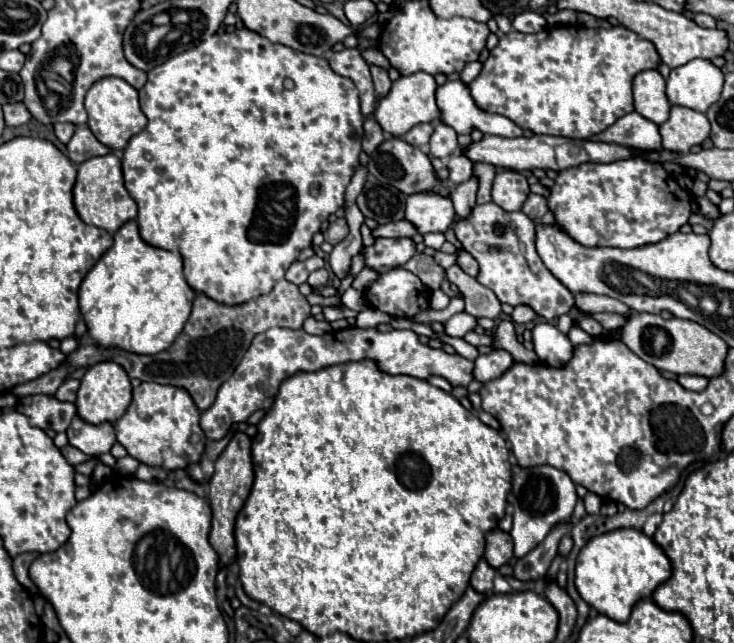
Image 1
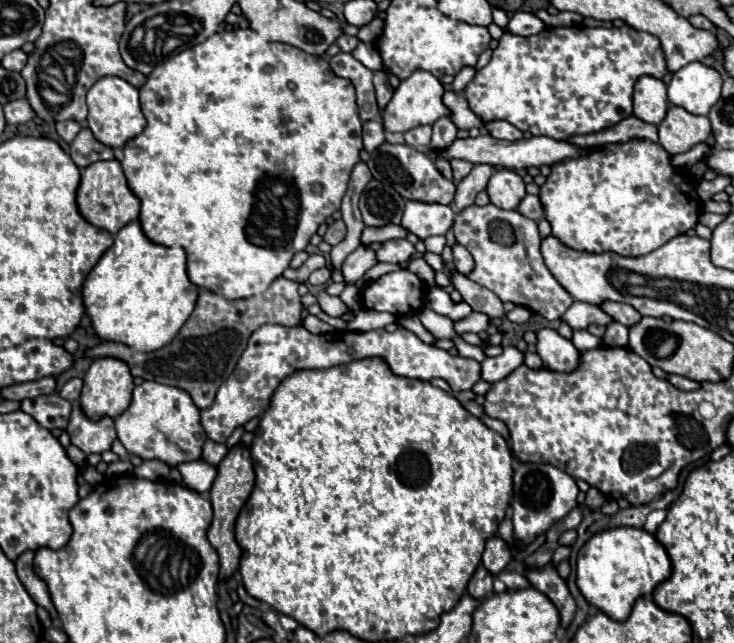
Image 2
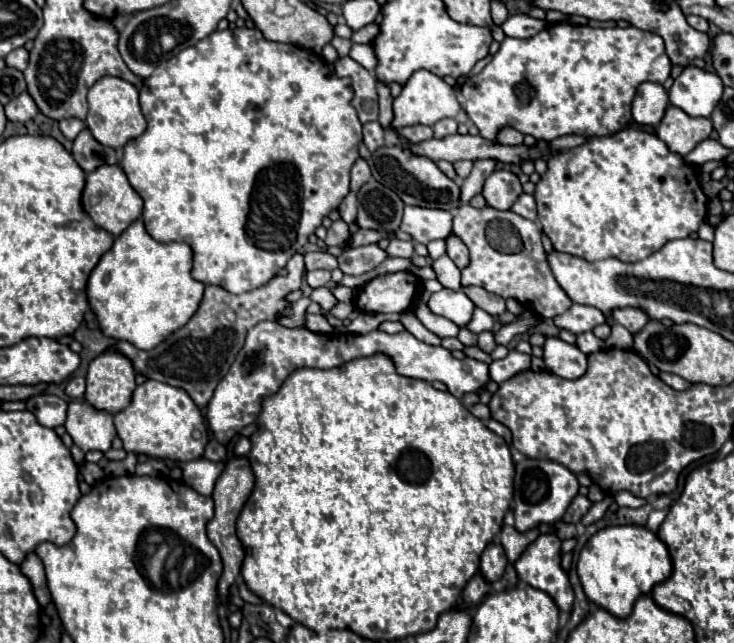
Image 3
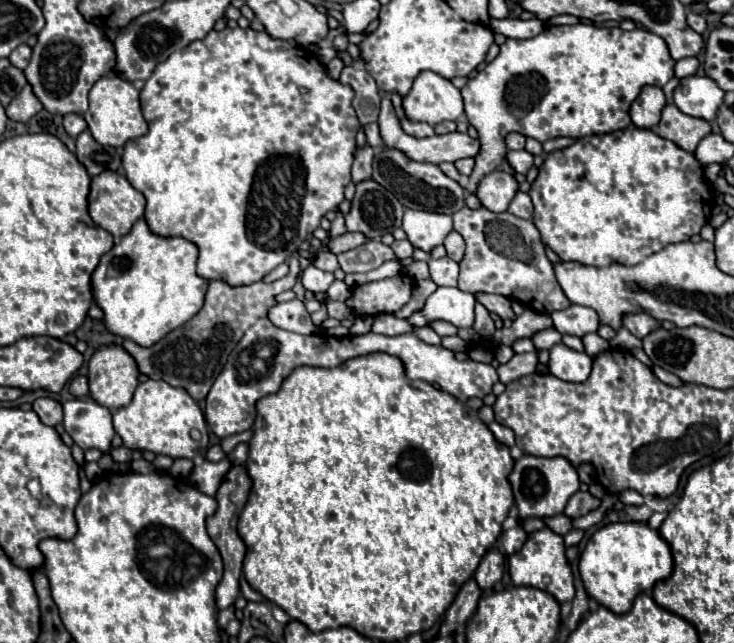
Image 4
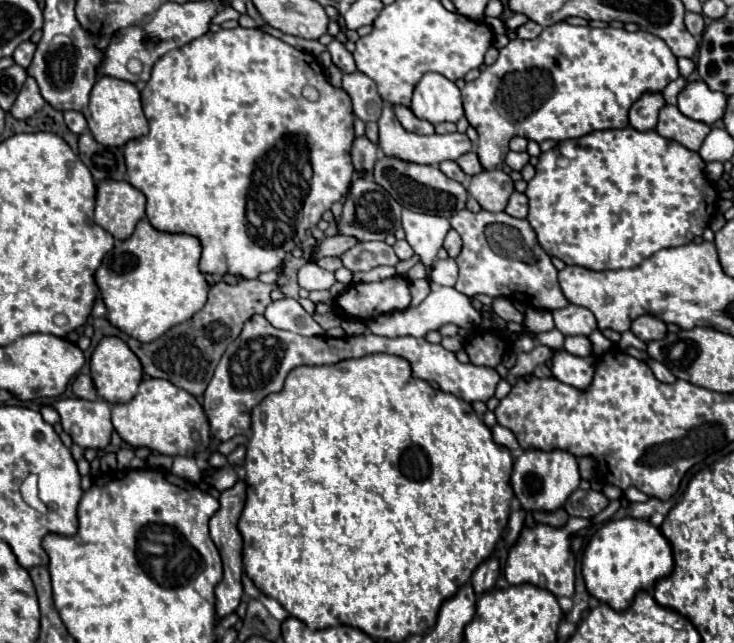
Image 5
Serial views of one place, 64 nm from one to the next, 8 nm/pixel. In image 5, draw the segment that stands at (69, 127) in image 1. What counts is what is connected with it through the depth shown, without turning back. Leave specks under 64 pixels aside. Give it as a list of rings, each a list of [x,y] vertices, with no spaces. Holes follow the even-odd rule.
[[[66,110],[66,112],[64,112],[64,122],[66,122],[66,126],[68,126],[74,134],[82,134],[82,132],[86,130],[86,118],[82,116],[82,112]]]

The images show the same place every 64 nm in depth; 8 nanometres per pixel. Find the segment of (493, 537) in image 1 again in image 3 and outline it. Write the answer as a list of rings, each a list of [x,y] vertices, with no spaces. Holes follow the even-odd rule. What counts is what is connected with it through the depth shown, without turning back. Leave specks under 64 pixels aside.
[[[496,542],[496,544],[490,544],[484,552],[482,552],[482,560],[480,560],[480,574],[484,576],[484,580],[488,580],[488,584],[496,582],[502,578],[504,574],[504,568],[508,564],[508,558],[502,550],[502,546]]]

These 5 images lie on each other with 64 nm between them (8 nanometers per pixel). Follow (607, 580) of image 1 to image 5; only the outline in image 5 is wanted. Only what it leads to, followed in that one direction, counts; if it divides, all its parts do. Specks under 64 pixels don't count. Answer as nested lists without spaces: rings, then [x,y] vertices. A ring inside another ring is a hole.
[[[622,518],[608,522],[596,538],[590,540],[582,558],[582,576],[588,592],[614,610],[626,610],[640,590],[652,590],[656,580],[668,576],[674,568],[672,548],[660,528],[648,520]]]

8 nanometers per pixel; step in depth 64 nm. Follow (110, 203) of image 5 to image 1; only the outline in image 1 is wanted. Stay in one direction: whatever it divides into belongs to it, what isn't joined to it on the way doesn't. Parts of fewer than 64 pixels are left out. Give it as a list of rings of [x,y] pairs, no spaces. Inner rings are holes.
[[[108,154],[108,156],[90,158],[84,164],[78,164],[78,178],[74,186],[74,206],[78,216],[86,224],[102,228],[110,234],[114,234],[122,224],[138,216],[138,206],[124,186],[120,158],[116,158],[114,154]]]

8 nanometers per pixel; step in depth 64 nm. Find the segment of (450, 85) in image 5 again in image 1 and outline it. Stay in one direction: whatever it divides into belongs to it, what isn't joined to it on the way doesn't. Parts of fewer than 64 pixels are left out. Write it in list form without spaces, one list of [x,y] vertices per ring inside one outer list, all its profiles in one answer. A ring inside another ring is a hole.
[[[416,72],[416,74],[410,74],[410,76],[400,76],[392,84],[390,94],[376,104],[374,118],[378,120],[382,130],[392,134],[392,136],[402,136],[412,126],[422,124],[422,122],[436,122],[440,118],[440,108],[436,104],[436,88],[438,88],[438,84],[436,84],[434,76],[430,76],[426,72]]]

